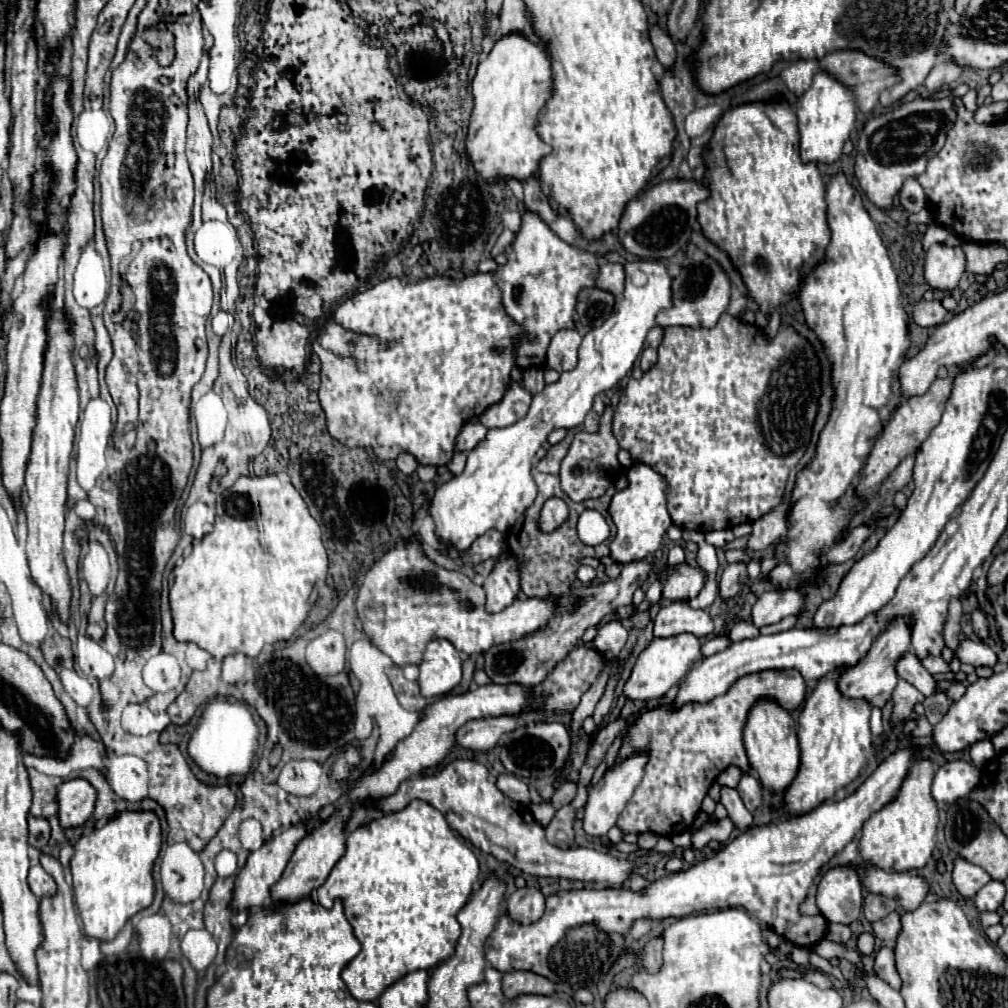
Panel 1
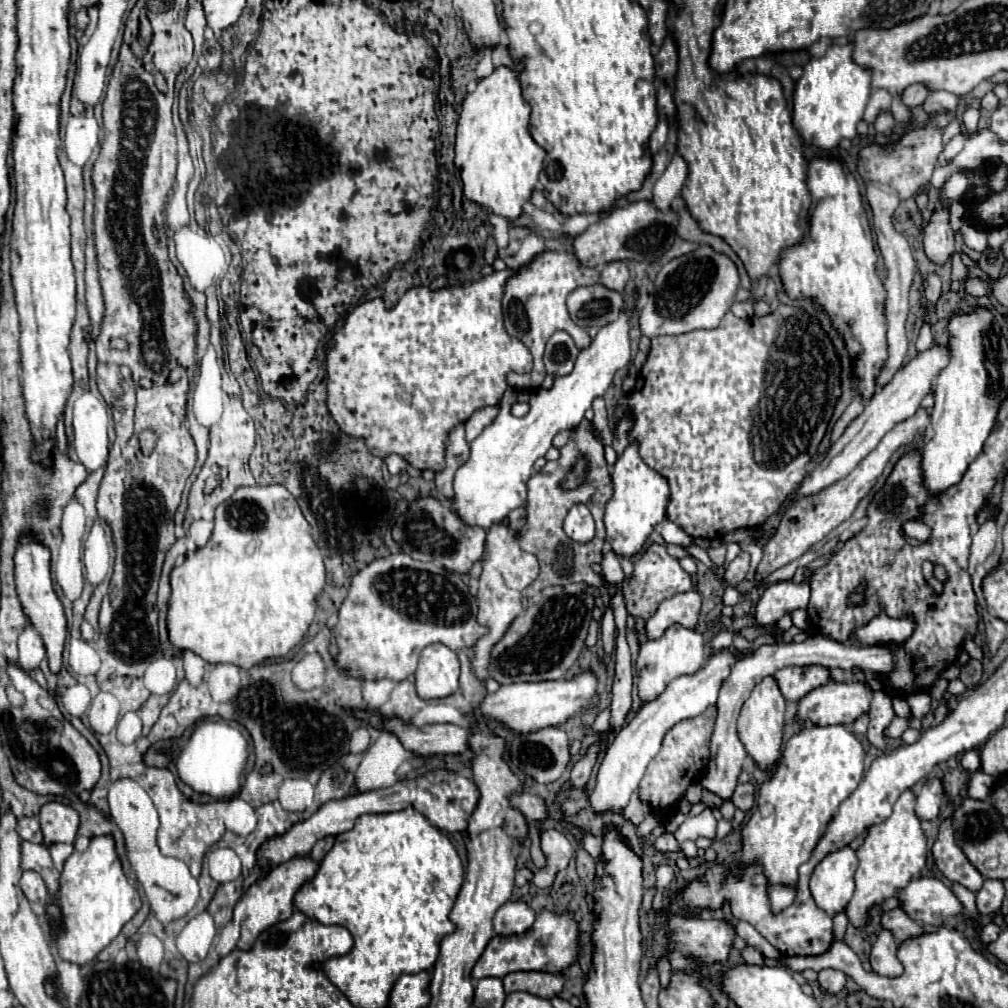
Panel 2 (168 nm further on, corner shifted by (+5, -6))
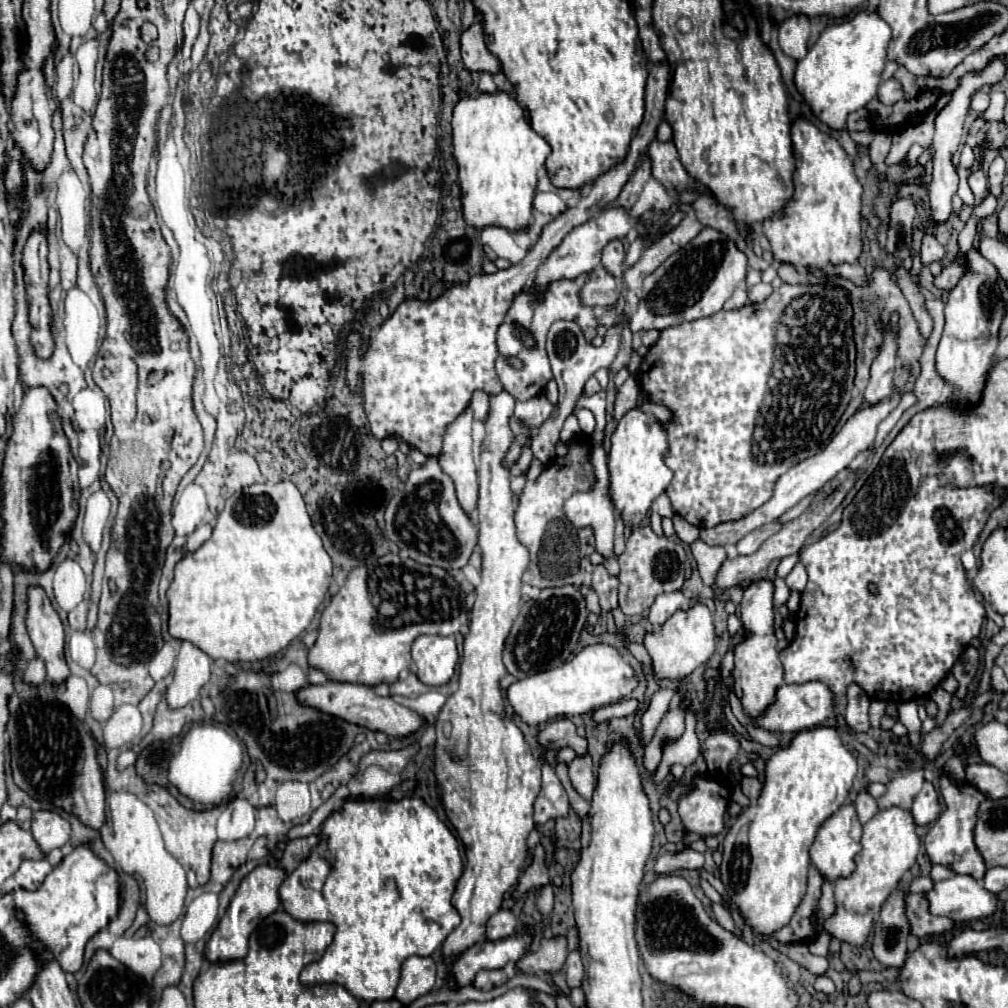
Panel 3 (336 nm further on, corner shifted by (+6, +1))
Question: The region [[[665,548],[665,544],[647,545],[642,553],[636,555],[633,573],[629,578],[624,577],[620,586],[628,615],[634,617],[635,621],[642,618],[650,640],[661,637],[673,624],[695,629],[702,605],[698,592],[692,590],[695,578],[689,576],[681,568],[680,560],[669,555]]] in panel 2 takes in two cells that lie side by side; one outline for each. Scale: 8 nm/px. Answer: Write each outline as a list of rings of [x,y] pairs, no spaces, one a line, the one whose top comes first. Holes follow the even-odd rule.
[[[652,543],[647,545],[642,553],[638,553],[633,562],[633,573],[629,578],[624,577],[621,583],[621,594],[625,601],[628,615],[634,617],[635,621],[645,622],[655,614],[659,604],[663,600],[680,594],[683,592],[690,592],[694,586],[695,578],[689,576],[681,564],[680,560],[669,555],[665,549],[665,544]]]
[[[697,591],[675,594],[659,604],[655,614],[644,622],[648,639],[656,640],[673,624],[695,629],[698,626],[702,601]]]

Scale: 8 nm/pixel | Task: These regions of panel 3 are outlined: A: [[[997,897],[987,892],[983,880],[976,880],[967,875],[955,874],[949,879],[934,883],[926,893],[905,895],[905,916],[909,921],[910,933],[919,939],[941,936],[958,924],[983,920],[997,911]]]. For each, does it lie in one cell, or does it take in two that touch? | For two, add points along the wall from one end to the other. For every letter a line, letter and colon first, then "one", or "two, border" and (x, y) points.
A: two, border (923, 893), (928, 910), (932, 914), (948, 916), (959, 923)

